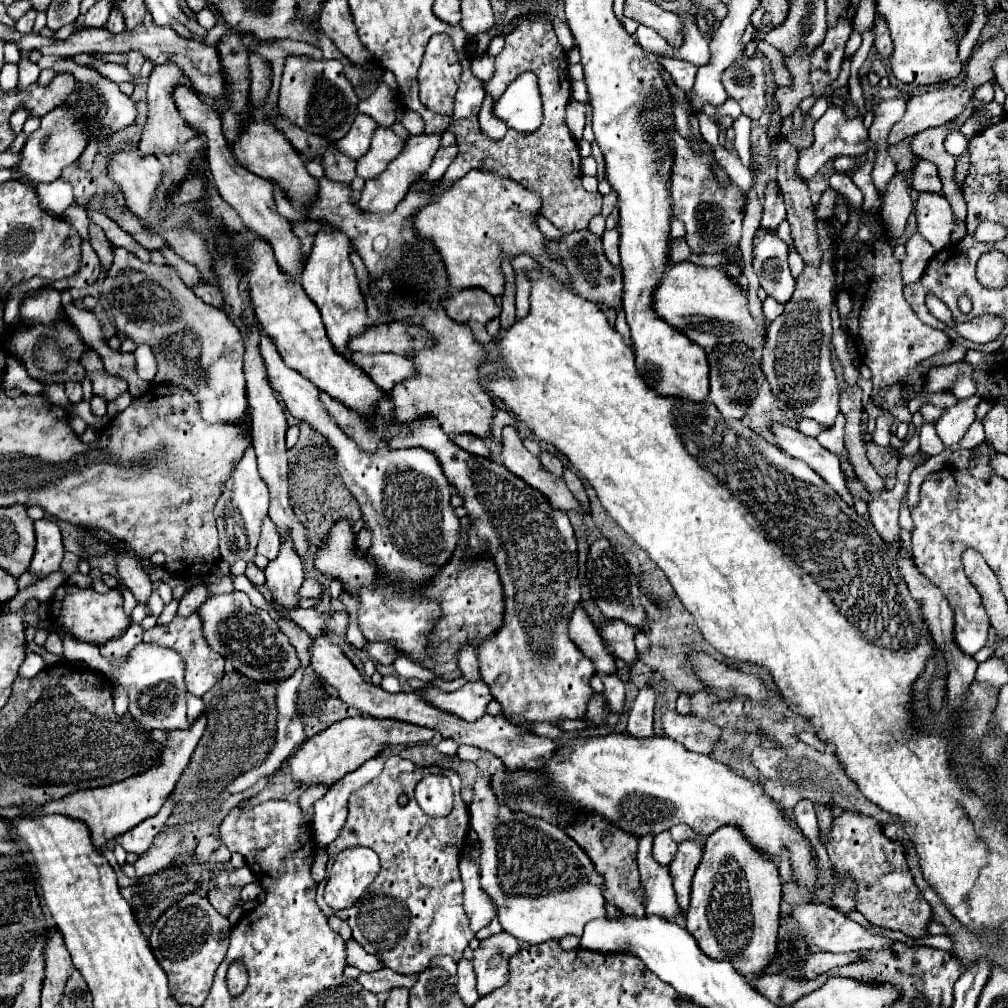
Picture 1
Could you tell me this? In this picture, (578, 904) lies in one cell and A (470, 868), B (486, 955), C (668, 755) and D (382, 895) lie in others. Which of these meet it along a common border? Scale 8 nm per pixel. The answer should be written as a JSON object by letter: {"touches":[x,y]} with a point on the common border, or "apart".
{"A":{"touches":[485,891]},"B":{"touches":[512,935]},"C":{"touches":[519,809]},"D":{"touches":[469,816]}}

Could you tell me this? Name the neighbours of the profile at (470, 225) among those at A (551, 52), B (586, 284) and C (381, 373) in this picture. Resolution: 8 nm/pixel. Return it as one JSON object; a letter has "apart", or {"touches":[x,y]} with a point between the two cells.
{"A":{"touches":[500,177]},"B":{"touches":[559,260]},"C":"apart"}

